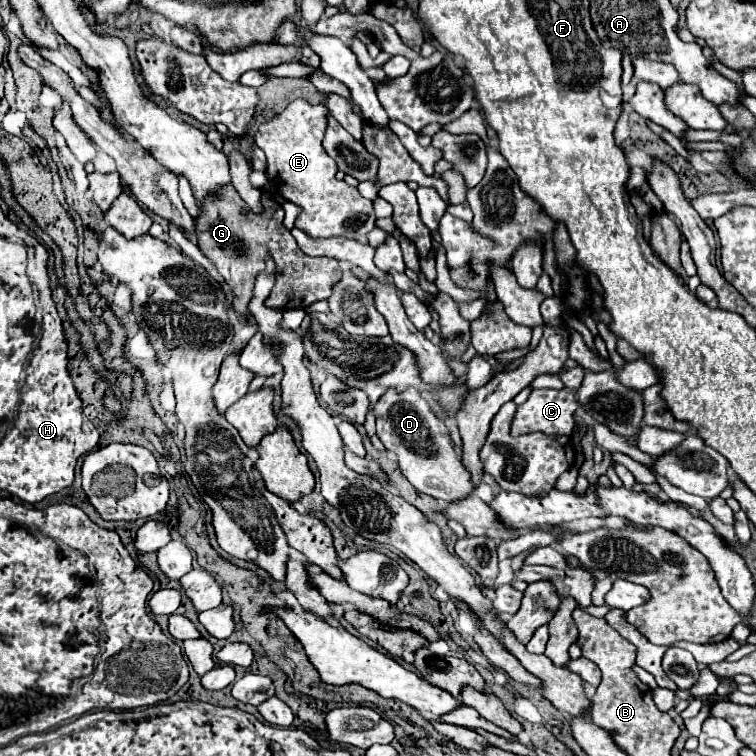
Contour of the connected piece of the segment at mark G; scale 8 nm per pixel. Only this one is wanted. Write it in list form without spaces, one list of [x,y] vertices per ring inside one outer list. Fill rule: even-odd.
[[[227,186],[227,188],[221,188],[221,192],[217,196],[209,198],[205,202],[205,208],[201,208],[199,218],[195,220],[197,246],[205,252],[205,256],[209,256],[209,260],[217,266],[219,274],[231,286],[231,290],[233,290],[233,308],[237,310],[237,314],[249,314],[247,302],[249,302],[249,298],[252,296],[255,278],[262,272],[264,260],[268,255],[273,256],[273,260],[275,260],[275,276],[277,276],[275,288],[273,288],[271,296],[267,298],[267,304],[271,308],[279,308],[279,310],[307,308],[309,304],[313,304],[317,300],[327,300],[331,296],[331,286],[341,278],[341,266],[339,266],[339,262],[333,260],[333,258],[313,258],[313,256],[307,256],[307,254],[303,254],[299,250],[299,246],[293,240],[291,232],[281,224],[281,220],[283,220],[283,208],[279,206],[279,202],[275,200],[273,194],[263,192],[263,206],[265,206],[265,212],[261,216],[251,214],[251,212],[249,212],[249,216],[241,216],[241,210],[247,208],[247,206],[237,196],[235,188]]]

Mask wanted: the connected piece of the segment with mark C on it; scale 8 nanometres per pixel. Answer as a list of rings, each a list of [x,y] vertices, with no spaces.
[[[533,390],[525,404],[517,408],[513,436],[527,432],[571,434],[575,428],[573,412],[579,408],[573,390]]]

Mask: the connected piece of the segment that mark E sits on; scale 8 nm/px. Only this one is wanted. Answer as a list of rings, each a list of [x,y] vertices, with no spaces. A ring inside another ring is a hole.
[[[295,98],[287,108],[265,120],[257,134],[255,144],[267,154],[267,176],[277,192],[301,208],[295,228],[301,228],[311,238],[353,238],[363,240],[375,228],[373,202],[361,198],[357,188],[347,186],[335,178],[337,164],[327,156],[321,142],[327,128],[327,108],[311,104],[305,98]],[[275,166],[275,174],[273,174]]]

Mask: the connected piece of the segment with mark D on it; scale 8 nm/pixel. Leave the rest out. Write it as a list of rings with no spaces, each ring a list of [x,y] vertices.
[[[389,388],[373,406],[373,414],[377,418],[379,440],[387,450],[395,452],[401,472],[419,492],[445,502],[461,500],[473,492],[469,472],[461,466],[459,450],[453,446],[447,426],[431,412],[429,404],[421,400],[417,388],[407,388],[405,392]]]

